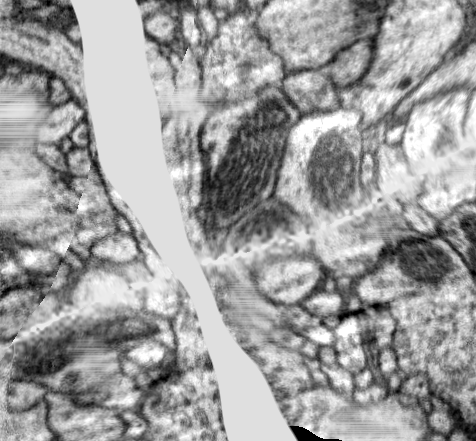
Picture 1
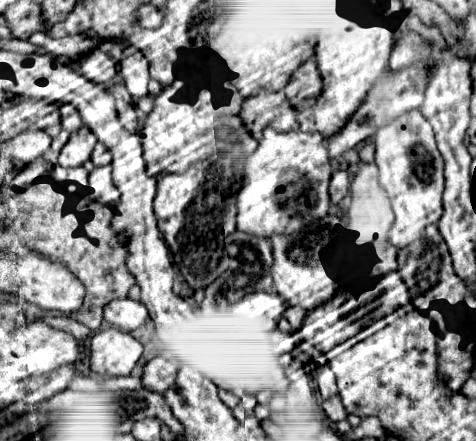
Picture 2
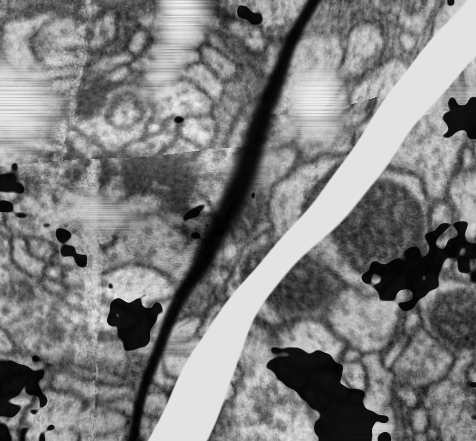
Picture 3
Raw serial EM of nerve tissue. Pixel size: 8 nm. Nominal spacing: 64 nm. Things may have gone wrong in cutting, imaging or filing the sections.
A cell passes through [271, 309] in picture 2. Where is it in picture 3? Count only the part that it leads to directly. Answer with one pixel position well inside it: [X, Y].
[310, 344]

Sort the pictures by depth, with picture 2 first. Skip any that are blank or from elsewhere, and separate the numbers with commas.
2, 1, 3

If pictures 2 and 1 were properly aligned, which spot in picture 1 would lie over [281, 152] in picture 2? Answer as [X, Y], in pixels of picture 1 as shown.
[323, 122]

